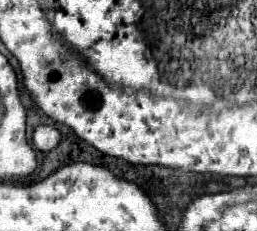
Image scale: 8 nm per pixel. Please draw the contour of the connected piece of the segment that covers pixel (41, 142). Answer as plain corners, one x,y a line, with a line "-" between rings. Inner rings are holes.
40,125
40,127
36,127
32,141
34,141
36,149
50,151
60,143
60,131
54,127
48,127
48,125

